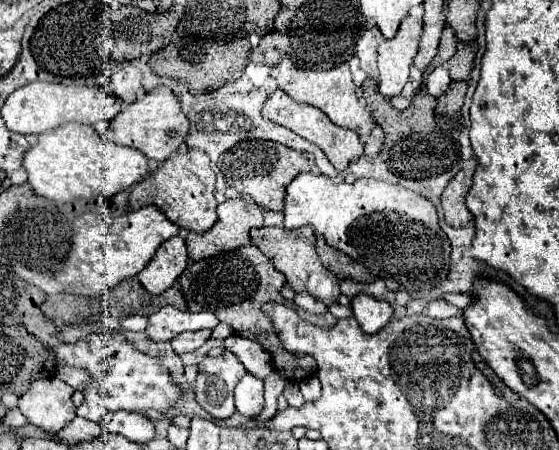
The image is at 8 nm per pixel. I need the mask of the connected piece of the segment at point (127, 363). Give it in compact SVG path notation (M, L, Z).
M101 333L89 335L87 341L81 343L65 343L55 347L55 357L59 365L75 365L83 367L93 375L93 383L85 389L85 401L77 407L77 415L91 421L101 421L109 411L141 411L141 409L155 409L165 411L171 403L175 403L181 395L179 387L175 387L171 375L165 371L163 361L159 357L147 357L133 349L117 333Z

